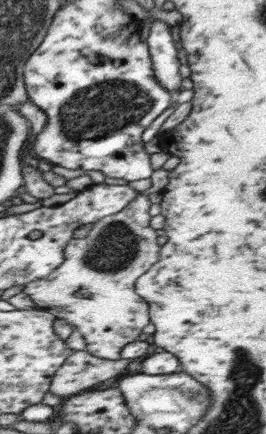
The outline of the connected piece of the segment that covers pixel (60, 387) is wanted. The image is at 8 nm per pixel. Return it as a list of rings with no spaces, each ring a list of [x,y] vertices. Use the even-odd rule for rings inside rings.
[[[75,351],[56,370],[48,391],[63,399],[95,389],[103,381],[118,377],[131,361],[93,357],[88,351]]]

